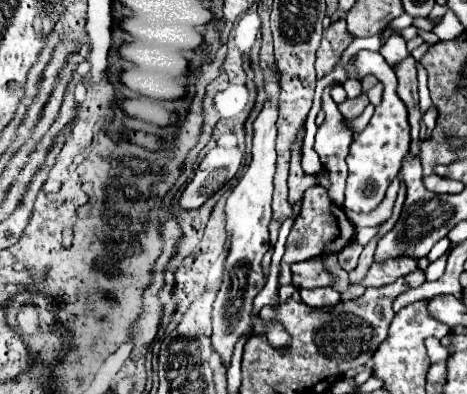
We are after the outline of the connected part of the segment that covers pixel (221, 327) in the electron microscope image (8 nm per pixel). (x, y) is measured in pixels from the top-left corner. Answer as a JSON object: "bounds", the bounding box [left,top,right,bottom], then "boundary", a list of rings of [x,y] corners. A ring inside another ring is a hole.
{"bounds":[212,96,290,366],"boundary":[[[268,96],[258,118],[254,120],[254,134],[252,134],[252,160],[248,164],[246,174],[234,186],[232,194],[226,200],[226,222],[230,230],[230,254],[224,264],[224,282],[214,302],[212,312],[212,346],[220,354],[222,362],[228,366],[232,348],[236,340],[254,326],[254,334],[266,334],[272,346],[286,346],[290,342],[282,324],[264,324],[258,316],[252,316],[252,300],[262,290],[266,278],[262,274],[260,262],[266,250],[270,248],[270,234],[268,224],[272,220],[272,178],[276,170],[276,120],[278,120],[278,104],[272,102]]]}

